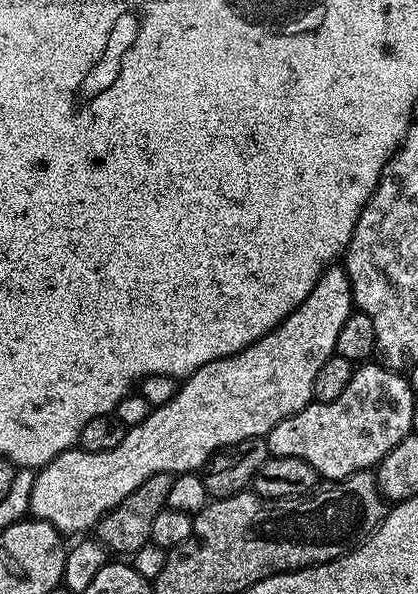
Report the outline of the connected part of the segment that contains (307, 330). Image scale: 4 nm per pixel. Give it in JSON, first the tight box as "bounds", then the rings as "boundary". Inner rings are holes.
{"bounds":[30,265,353,536],"boundary":[[[332,265],[323,274],[320,275],[317,285],[313,285],[313,289],[309,293],[309,297],[302,303],[298,309],[289,317],[285,317],[285,321],[281,321],[278,325],[268,333],[265,337],[261,337],[253,345],[249,345],[243,351],[237,352],[224,359],[217,361],[209,361],[209,365],[201,365],[201,369],[197,369],[192,375],[186,376],[182,380],[178,393],[173,397],[173,401],[169,401],[169,405],[161,405],[154,408],[149,417],[145,417],[145,421],[141,421],[141,425],[130,428],[128,430],[125,441],[121,441],[121,445],[117,445],[117,449],[109,449],[105,453],[89,453],[82,449],[72,449],[63,451],[53,461],[49,461],[45,466],[38,468],[35,480],[33,481],[33,493],[31,494],[30,514],[36,519],[45,521],[49,525],[53,525],[64,536],[78,536],[80,533],[87,531],[96,526],[99,520],[103,518],[107,512],[112,511],[118,503],[125,501],[125,497],[129,497],[129,493],[133,493],[133,489],[137,489],[137,485],[141,485],[141,481],[149,481],[149,477],[153,477],[157,473],[195,473],[206,467],[207,462],[211,460],[211,456],[217,451],[222,451],[225,447],[232,447],[234,443],[240,443],[246,439],[257,439],[266,437],[285,417],[289,417],[293,413],[297,413],[313,399],[313,381],[317,381],[317,369],[321,369],[321,365],[325,365],[325,361],[329,361],[329,357],[335,354],[335,346],[337,345],[337,333],[341,333],[341,325],[345,325],[345,321],[353,313],[353,300],[351,298],[351,283],[347,280],[346,270],[342,266]]]}

